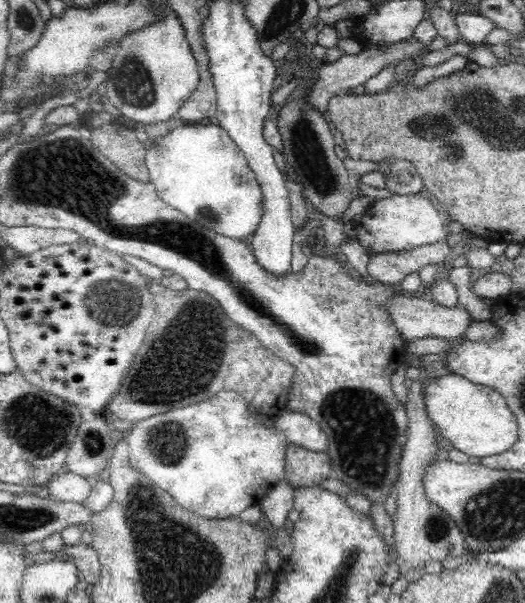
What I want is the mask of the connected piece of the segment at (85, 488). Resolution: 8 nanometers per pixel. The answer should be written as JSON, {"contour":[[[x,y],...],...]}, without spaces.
{"contour":[[[64,470],[44,486],[43,494],[59,502],[81,504],[91,491],[92,489],[83,477]]]}

